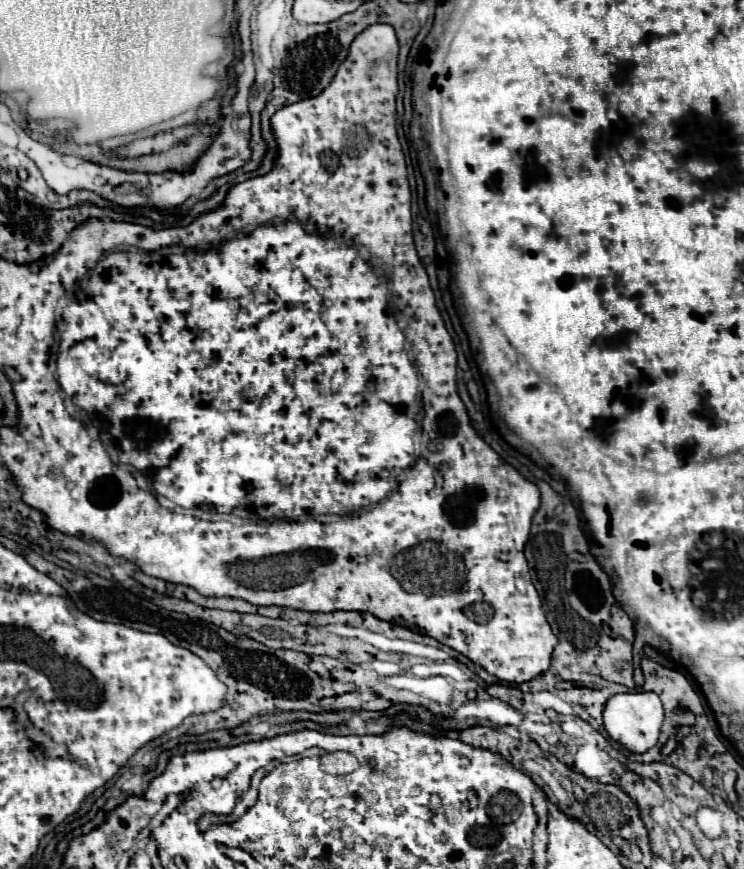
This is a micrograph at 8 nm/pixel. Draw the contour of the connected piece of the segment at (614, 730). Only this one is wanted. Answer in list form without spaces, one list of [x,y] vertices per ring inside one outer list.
[[[655,693],[613,695],[605,703],[605,709],[603,709],[603,727],[605,727],[605,731],[609,733],[611,739],[621,743],[631,753],[649,751],[659,739],[661,723],[663,723],[663,703],[661,703],[659,695],[655,695]]]

